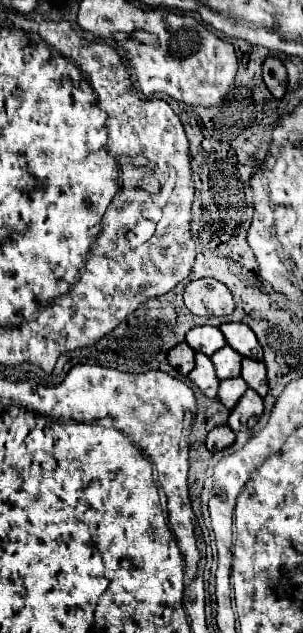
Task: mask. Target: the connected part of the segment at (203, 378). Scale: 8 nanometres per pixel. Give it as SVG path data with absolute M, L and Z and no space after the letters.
M201 352L195 356L195 368L189 374L189 380L195 386L199 386L199 390L207 398L217 398L217 394L219 394L219 378L215 374L215 368L213 368L213 362L211 362L209 356L205 356Z

